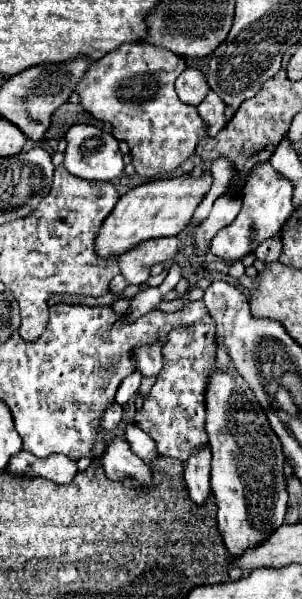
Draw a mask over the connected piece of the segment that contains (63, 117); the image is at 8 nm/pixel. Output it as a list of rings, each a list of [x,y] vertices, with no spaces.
[[[64,103],[54,115],[52,115],[52,125],[50,129],[46,131],[46,139],[62,139],[68,131],[68,127],[76,125],[76,123],[88,123],[88,125],[96,125],[100,127],[102,131],[112,131],[112,125],[110,123],[104,123],[104,121],[98,121],[94,117],[90,117],[82,105],[72,105],[72,103]]]

